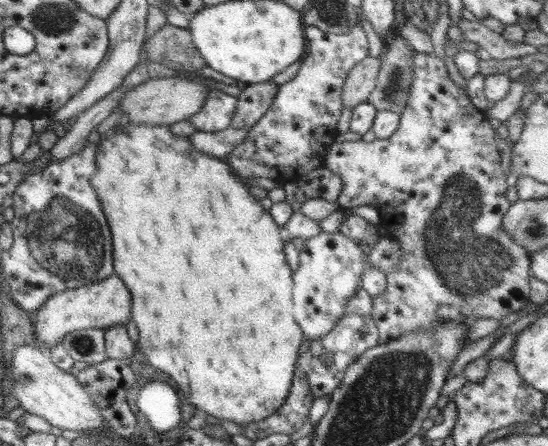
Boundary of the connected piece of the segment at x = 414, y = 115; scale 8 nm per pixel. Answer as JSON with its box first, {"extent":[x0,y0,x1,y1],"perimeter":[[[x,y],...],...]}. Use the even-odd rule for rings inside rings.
{"extent":[323,49,532,344],"perimeter":[[[412,49],[410,62],[412,62],[410,95],[408,95],[408,101],[406,101],[402,113],[399,114],[399,127],[392,133],[392,136],[385,139],[378,138],[369,143],[363,140],[335,141],[328,148],[323,162],[323,165],[328,167],[332,173],[338,174],[343,179],[343,188],[337,201],[340,208],[351,209],[362,205],[374,207],[380,213],[380,226],[382,226],[382,235],[380,236],[396,238],[402,246],[401,261],[389,275],[386,275],[386,292],[372,297],[373,310],[370,316],[378,328],[378,344],[390,342],[390,340],[412,331],[431,330],[431,327],[435,326],[437,322],[461,320],[461,318],[492,318],[499,322],[508,314],[521,310],[528,303],[529,282],[532,275],[529,254],[517,246],[502,229],[502,218],[511,206],[506,196],[509,186],[506,184],[507,176],[500,166],[500,152],[498,152],[497,143],[494,140],[496,132],[488,122],[488,116],[471,103],[467,89],[462,89],[448,77],[444,60],[440,59],[434,52],[420,53],[420,51]]]}

